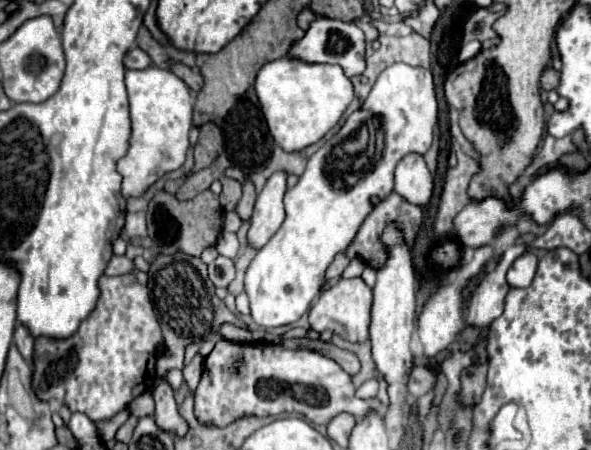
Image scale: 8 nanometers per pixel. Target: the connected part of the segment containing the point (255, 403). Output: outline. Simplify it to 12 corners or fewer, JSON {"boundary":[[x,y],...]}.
{"boundary":[[218,340],[194,414],[224,428],[246,416],[362,420],[338,362],[266,342]]}

